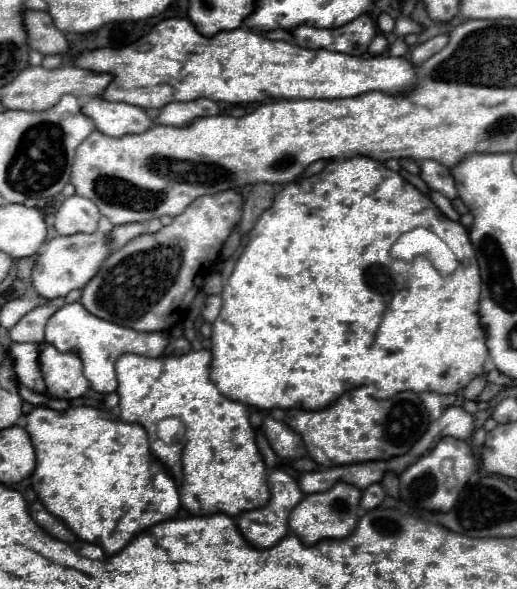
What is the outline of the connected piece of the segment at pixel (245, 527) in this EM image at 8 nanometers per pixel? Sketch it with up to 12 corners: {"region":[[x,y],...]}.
{"region":[[274,469],[268,505],[240,515],[238,529],[256,549],[288,535],[288,515],[304,493]]}

